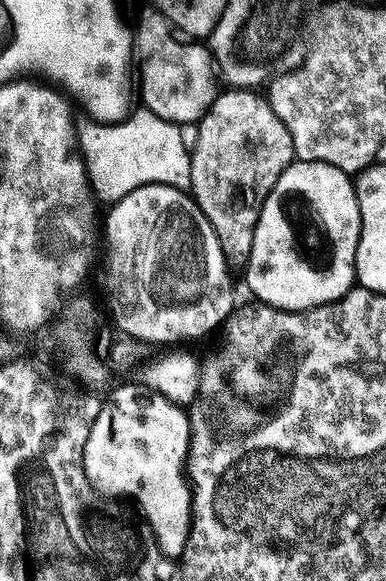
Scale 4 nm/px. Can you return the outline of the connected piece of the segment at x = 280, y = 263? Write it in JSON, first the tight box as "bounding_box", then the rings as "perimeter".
{"bounding_box":[242,160,360,313],"perimeter":[[[293,160],[292,164],[282,171],[278,183],[270,191],[270,195],[264,200],[264,207],[258,215],[258,223],[254,227],[254,247],[250,247],[250,259],[242,276],[248,284],[248,289],[253,293],[255,300],[262,305],[273,305],[275,309],[285,309],[291,313],[300,313],[303,309],[313,309],[319,305],[325,305],[338,300],[346,295],[357,284],[356,280],[356,252],[358,251],[358,239],[360,238],[360,212],[358,211],[358,199],[356,198],[356,186],[353,178],[343,173],[338,167],[330,167],[330,163],[321,161]]]}

